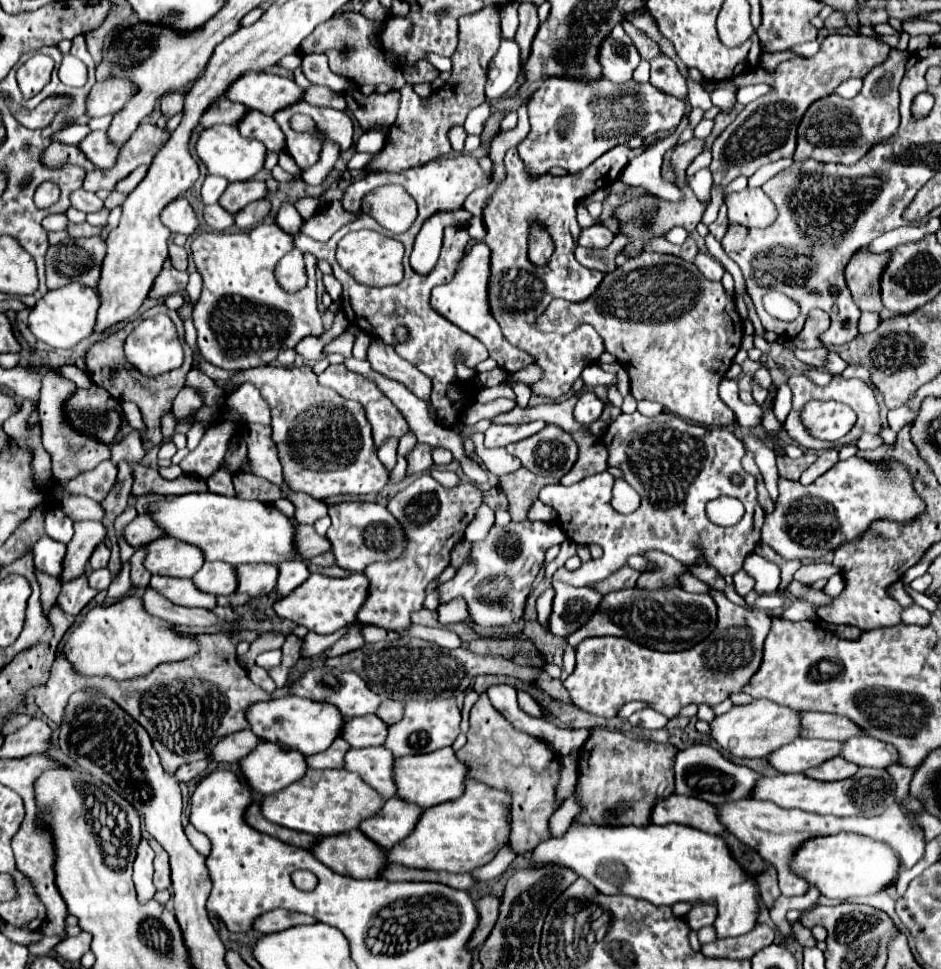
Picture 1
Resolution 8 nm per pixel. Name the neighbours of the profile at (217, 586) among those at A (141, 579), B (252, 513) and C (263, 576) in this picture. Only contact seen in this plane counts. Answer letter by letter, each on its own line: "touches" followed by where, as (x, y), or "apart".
A: apart
B: touches (221, 561)
C: touches (236, 579)

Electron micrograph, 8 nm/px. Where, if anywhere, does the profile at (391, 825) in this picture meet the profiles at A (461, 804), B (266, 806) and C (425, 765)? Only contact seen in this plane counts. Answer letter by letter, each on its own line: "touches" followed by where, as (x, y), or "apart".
A: touches (408, 834)
B: touches (372, 814)
C: touches (409, 802)

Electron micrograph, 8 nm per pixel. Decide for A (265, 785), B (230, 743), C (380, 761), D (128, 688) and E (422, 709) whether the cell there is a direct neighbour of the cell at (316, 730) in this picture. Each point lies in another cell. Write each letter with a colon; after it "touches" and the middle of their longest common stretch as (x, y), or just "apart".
A: touches (284, 746)
B: touches (254, 734)
C: apart
D: touches (249, 706)
E: apart

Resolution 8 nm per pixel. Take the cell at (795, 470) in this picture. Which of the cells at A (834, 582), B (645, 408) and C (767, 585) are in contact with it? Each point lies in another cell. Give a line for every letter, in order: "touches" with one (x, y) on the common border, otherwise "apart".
A: apart
B: apart
C: apart

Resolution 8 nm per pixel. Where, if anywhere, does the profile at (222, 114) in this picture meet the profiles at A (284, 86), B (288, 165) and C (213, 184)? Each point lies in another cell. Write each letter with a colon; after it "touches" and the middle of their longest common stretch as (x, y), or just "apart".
A: touches (236, 102)
B: apart
C: apart

